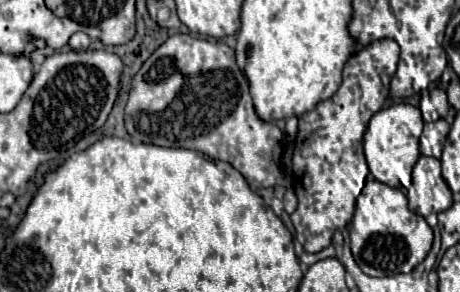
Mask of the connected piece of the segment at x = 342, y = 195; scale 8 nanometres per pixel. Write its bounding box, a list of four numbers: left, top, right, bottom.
[292,40,400,252]

